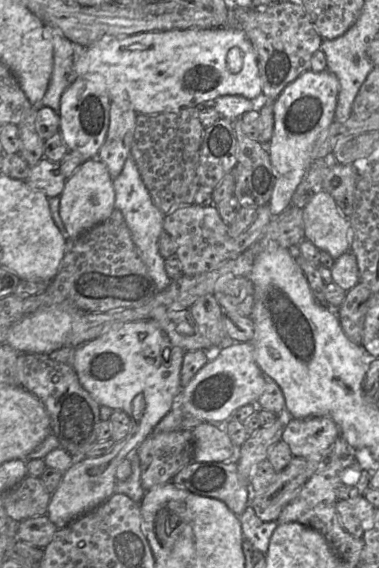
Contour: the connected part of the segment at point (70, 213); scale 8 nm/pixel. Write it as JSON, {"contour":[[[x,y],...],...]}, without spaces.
{"contour":[[[98,158],[85,160],[65,181],[59,196],[59,215],[70,239],[77,238],[112,213],[114,207],[113,179],[107,167]]]}

